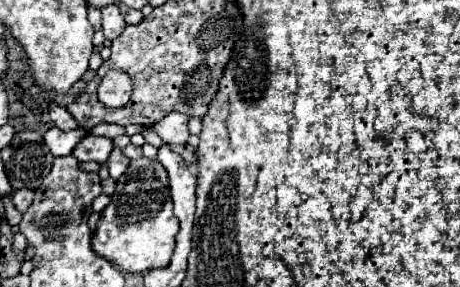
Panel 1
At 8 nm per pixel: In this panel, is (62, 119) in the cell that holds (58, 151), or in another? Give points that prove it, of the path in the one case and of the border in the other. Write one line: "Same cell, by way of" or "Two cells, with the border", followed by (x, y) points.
Two cells, with the border (54, 126), (58, 127), (59, 129), (62, 129), (63, 131), (70, 131), (71, 129), (76, 129), (78, 126)

